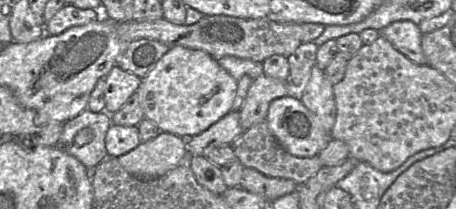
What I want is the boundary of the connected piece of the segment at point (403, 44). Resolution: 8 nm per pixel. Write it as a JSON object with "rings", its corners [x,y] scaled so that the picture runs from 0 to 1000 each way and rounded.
{"rings":[[[868,100],[831,148],[833,172],[851,191],[862,225],[917,311],[936,311],[928,254],[925,158],[901,100]]]}

